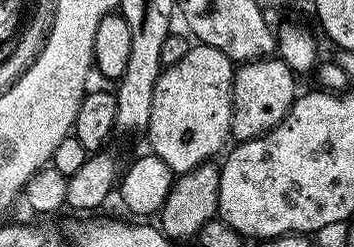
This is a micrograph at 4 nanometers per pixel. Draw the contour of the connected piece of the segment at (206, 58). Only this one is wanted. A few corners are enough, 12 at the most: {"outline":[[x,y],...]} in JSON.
{"outline":[[198,43],[155,83],[146,135],[177,174],[229,138],[235,70]]}

